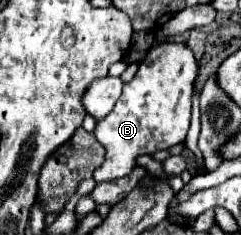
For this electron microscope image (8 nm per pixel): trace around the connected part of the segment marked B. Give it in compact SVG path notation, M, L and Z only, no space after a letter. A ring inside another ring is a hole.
M161 42L161 44L151 46L147 58L139 64L139 70L133 76L133 80L123 86L123 94L117 100L109 118L103 118L101 124L97 124L97 128L95 128L95 136L107 152L103 166L93 172L95 182L123 178L137 166L137 162L135 162L137 156L141 156L141 154L151 156L159 150L167 150L175 144L185 142L185 136L189 130L189 120L191 120L191 94L193 94L195 76L197 76L197 62L193 58L193 52L185 44Z

